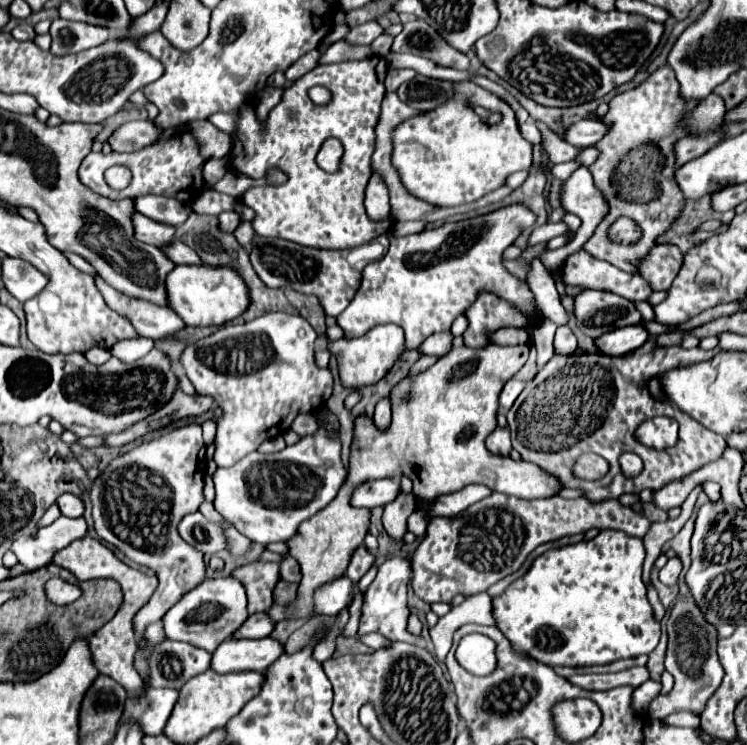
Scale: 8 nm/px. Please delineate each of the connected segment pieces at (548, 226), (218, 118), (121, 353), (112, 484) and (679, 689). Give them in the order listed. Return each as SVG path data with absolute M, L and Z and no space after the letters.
M561 221L561 223L545 223L545 225L533 229L531 239L529 239L529 245L537 245L537 243L549 241L549 239L553 239L553 237L565 235L565 233L569 233L569 227L567 227L563 221Z
M235 109L233 113L215 113L209 117L209 121L217 127L217 129L223 129L227 131L229 135L235 131L235 121L237 121L237 113L239 109Z
M133 337L133 339L123 339L119 343L113 345L111 353L123 361L137 361L141 359L149 349L153 349L153 341L151 339L143 339L143 337Z
M187 425L175 431L169 431L165 435L159 435L133 451L113 459L101 475L93 481L91 487L91 503L93 503L93 519L95 519L95 531L101 539L115 545L119 551L123 551L129 559L137 561L139 565L147 565L157 573L159 587L153 593L153 597L147 601L147 605L135 615L135 631L141 635L143 629L151 623L161 619L183 593L189 593L195 589L195 585L201 585L205 577L205 563L203 555L195 551L191 545L187 545L179 533L177 523L183 515L193 513L203 503L203 479L205 479L205 445L201 437L199 425Z
M691 595L685 599L679 599L667 619L667 671L675 677L675 687L669 695L657 697L651 701L651 719L663 719L665 715L681 709L689 709L695 713L701 713L705 709L707 699L713 695L713 691L721 685L723 679L723 667L717 657L717 629L705 621L703 611Z

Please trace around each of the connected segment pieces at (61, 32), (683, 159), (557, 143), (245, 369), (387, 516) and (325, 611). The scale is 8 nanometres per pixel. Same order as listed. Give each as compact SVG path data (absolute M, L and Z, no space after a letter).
M55 19L51 23L51 53L55 55L69 55L79 53L85 49L91 49L95 45L101 45L109 39L111 31L103 29L99 25L87 25L87 23L75 23L65 19Z
M721 131L707 133L703 137L683 137L675 143L675 163L677 167L685 165L687 161L693 161L695 157L701 157L709 149L713 149L721 139Z
M537 123L537 127L541 129L543 133L543 147L545 151L549 153L549 159L553 163L563 163L563 161L573 161L581 151L583 147L575 147L563 139L559 139L545 123Z
M267 313L243 325L223 325L205 339L191 343L183 355L181 363L187 371L189 381L195 385L199 395L213 397L215 403L223 409L223 415L215 419L215 455L213 461L217 467L231 467L241 461L245 455L253 453L265 439L277 437L289 429L291 421L299 413L311 413L323 405L333 391L333 377L329 369L319 369L315 365L313 343L317 339L315 329L301 315L289 313Z
M399 495L393 503L385 505L383 513L383 527L387 535L395 541L403 541L407 533L407 519L415 511L415 497L413 495Z
M341 577L323 585L323 589L315 591L317 615L337 615L339 611L347 609L351 605L351 593L353 583L349 581L349 577Z

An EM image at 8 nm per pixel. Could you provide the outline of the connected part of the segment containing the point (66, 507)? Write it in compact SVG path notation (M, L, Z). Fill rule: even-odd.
M61 495L59 499L57 499L57 505L59 505L59 509L61 509L61 513L63 515L67 515L67 517L81 517L83 515L83 511L85 511L85 505L83 505L83 501L81 501L81 497L75 497L75 495Z

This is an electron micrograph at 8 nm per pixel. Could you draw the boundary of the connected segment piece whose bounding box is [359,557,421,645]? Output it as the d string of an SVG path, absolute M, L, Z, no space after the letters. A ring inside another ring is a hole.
M387 559L379 571L373 583L369 585L365 593L365 603L363 603L363 615L361 615L361 625L359 625L359 635L367 633L381 633L389 637L391 641L405 641L411 645L417 645L421 637L411 635L407 631L407 617L409 617L409 607L407 607L407 583L411 579L411 561L409 559Z

